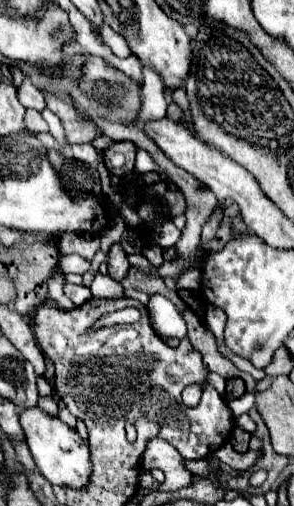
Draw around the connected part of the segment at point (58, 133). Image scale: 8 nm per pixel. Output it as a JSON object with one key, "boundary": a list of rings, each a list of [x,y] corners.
{"boundary":[[[49,108],[43,110],[41,114],[43,114],[43,118],[47,120],[47,124],[49,124],[49,132],[51,132],[51,136],[57,140],[59,148],[65,148],[65,146],[67,146],[67,140],[65,140],[65,128],[63,128],[61,120],[59,120]]]}

